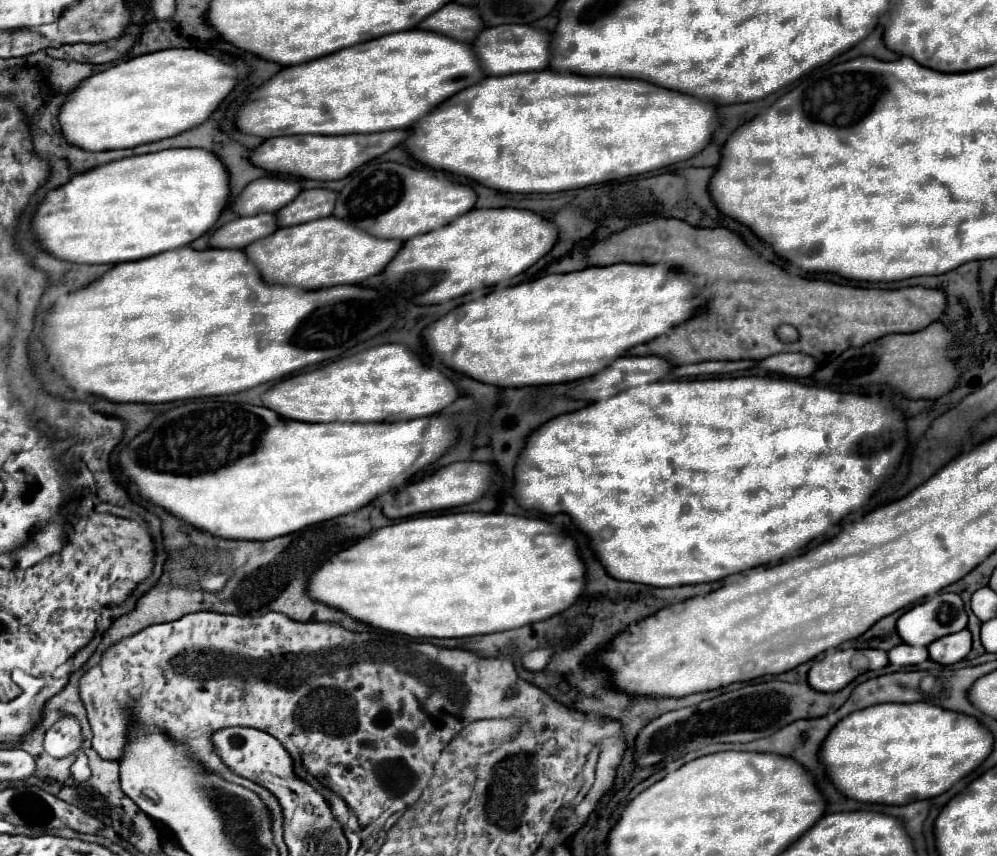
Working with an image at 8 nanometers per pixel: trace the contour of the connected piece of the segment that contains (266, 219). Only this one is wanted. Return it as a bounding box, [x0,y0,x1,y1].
[210,213,278,249]

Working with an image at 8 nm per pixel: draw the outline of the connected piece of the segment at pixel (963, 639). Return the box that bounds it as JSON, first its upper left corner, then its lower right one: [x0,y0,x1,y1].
[928,629,972,665]

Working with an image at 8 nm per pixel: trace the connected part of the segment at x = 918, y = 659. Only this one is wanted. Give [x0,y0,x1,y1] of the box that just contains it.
[888,645,928,665]

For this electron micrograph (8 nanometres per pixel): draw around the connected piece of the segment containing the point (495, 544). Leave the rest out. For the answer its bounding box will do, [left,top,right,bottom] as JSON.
[306,513,586,637]

